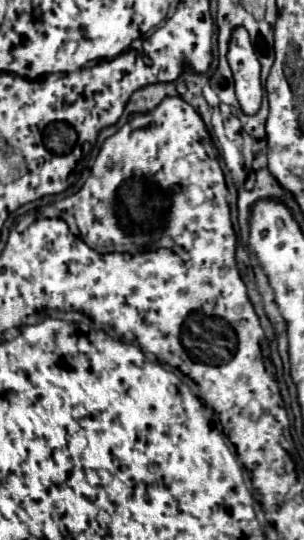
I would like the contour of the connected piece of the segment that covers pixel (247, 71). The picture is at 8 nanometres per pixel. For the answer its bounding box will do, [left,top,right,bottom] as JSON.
[228,28,262,114]

